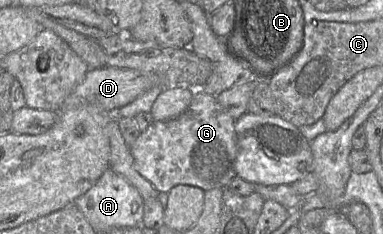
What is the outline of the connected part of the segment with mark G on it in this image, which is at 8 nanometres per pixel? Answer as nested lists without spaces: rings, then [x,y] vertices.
[[[195,90],[188,108],[168,121],[153,121],[129,147],[137,172],[159,192],[169,192],[177,185],[191,185],[203,191],[225,188],[236,177],[237,136],[232,118],[217,102],[216,96]]]

